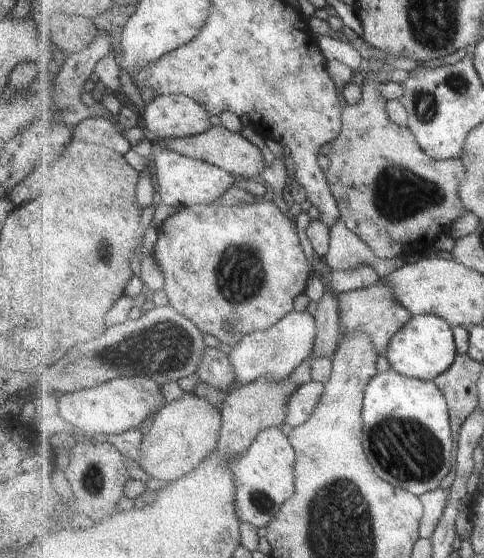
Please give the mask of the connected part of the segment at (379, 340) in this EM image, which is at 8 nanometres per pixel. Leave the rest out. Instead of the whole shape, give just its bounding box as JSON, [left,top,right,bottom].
[336,278,414,355]

